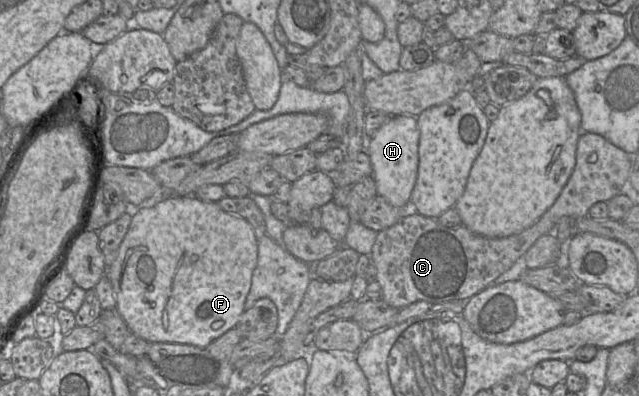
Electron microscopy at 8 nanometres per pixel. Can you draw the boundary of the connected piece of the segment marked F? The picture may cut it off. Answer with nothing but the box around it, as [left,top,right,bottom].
[107,195,258,347]

